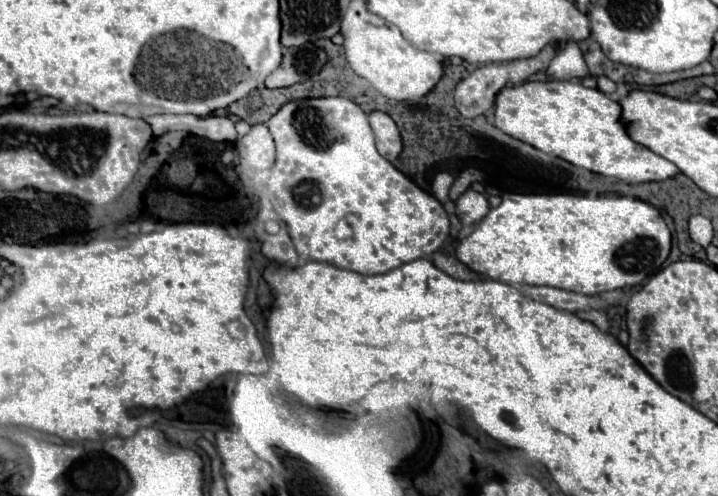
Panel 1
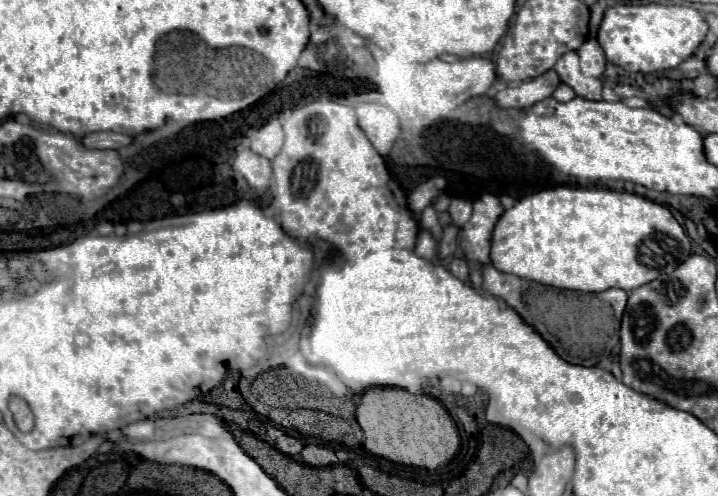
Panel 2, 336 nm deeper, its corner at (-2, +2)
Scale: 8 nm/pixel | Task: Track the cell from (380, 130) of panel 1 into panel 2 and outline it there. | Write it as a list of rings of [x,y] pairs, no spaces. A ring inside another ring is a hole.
[[[366,102],[366,104],[356,106],[356,116],[358,116],[360,128],[366,132],[374,148],[382,156],[388,156],[400,134],[400,122],[396,114],[382,104]]]

